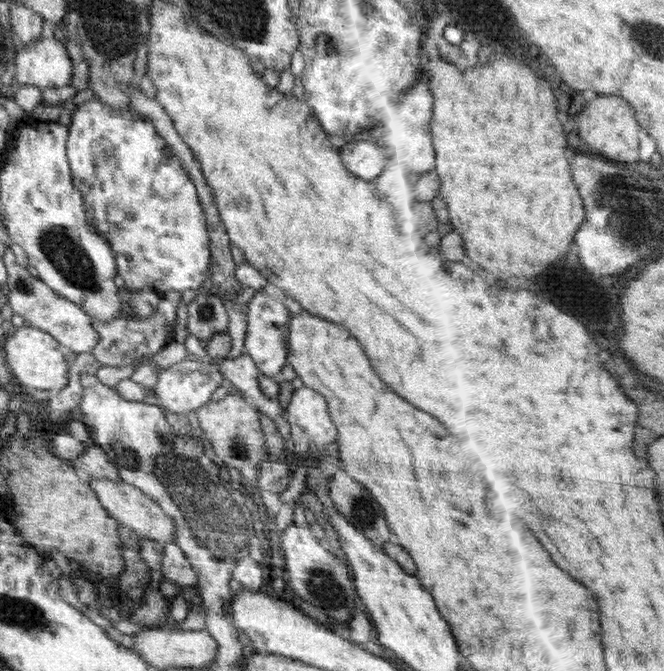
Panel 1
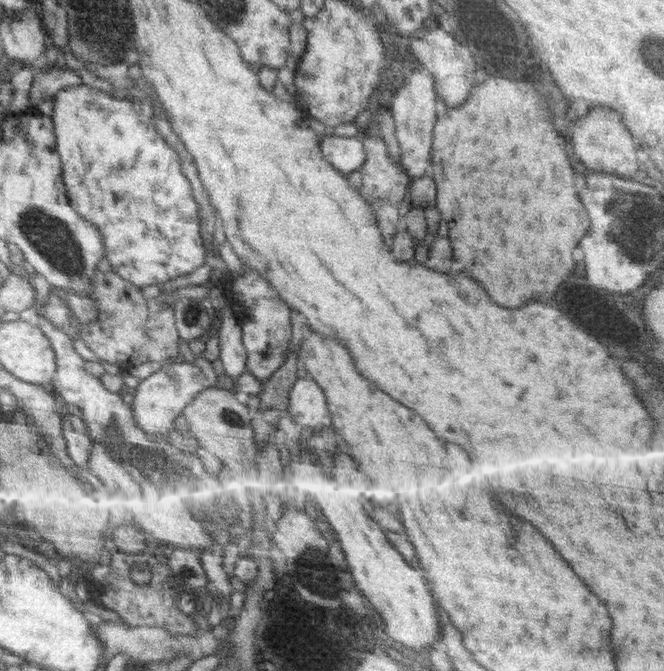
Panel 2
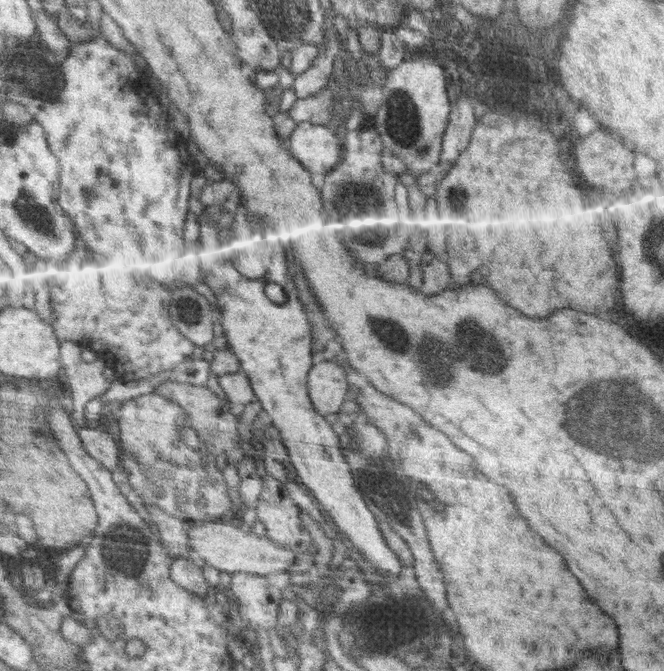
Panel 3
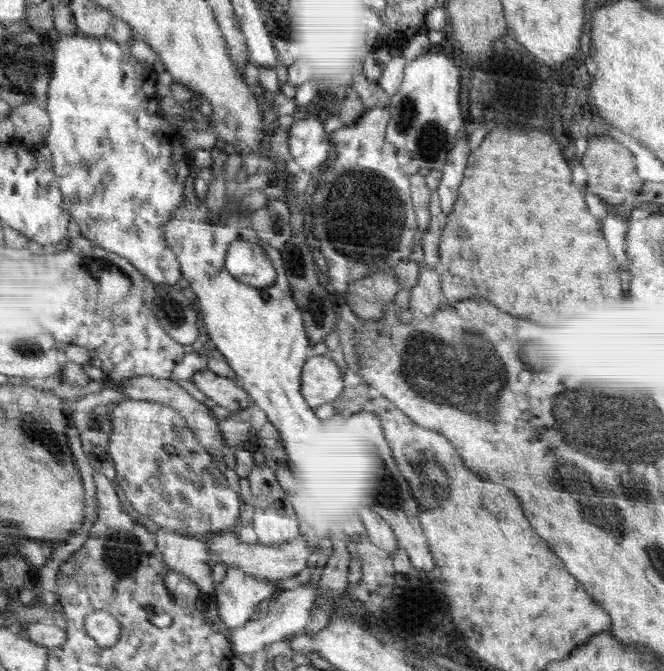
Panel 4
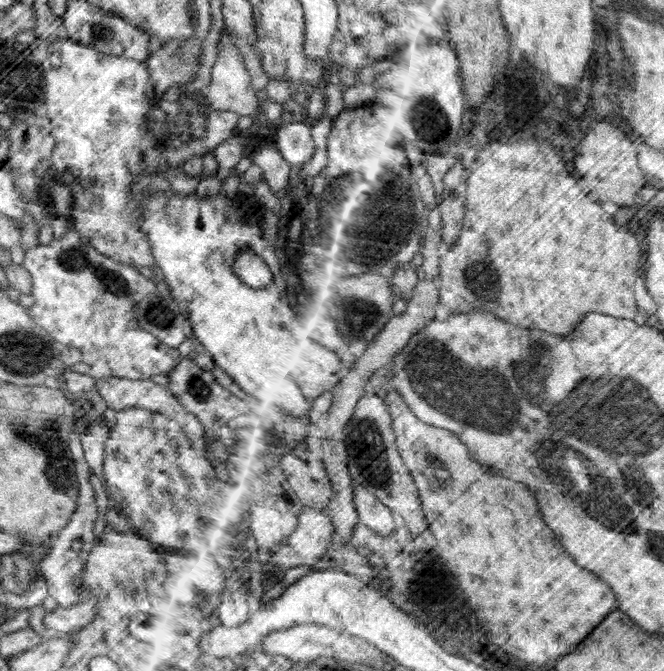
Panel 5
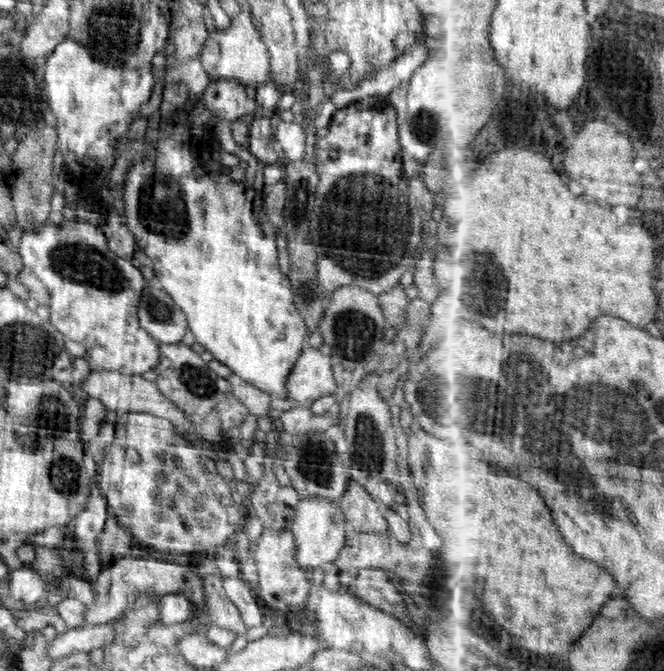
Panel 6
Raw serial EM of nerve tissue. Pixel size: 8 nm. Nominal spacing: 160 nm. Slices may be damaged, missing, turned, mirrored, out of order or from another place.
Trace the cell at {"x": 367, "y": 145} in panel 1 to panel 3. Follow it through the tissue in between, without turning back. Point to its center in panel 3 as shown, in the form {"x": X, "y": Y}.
{"x": 315, "y": 146}

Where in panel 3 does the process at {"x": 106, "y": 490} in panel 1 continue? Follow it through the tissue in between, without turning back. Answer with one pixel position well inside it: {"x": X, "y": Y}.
{"x": 232, "y": 550}

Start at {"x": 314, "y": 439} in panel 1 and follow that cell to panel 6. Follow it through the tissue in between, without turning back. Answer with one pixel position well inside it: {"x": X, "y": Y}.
{"x": 314, "y": 378}

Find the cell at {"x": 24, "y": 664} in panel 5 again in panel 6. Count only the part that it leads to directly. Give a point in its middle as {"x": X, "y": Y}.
{"x": 94, "y": 637}

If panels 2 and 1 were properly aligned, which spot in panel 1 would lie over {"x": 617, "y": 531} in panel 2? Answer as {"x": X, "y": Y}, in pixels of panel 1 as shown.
{"x": 610, "y": 526}

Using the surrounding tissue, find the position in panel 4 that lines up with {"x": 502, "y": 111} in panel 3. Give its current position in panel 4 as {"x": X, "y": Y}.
{"x": 507, "y": 110}

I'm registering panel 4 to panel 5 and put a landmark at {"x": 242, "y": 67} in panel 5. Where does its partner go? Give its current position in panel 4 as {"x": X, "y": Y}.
{"x": 245, "y": 61}

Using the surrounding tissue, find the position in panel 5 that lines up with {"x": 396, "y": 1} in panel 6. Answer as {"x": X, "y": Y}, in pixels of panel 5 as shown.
{"x": 394, "y": 1}

